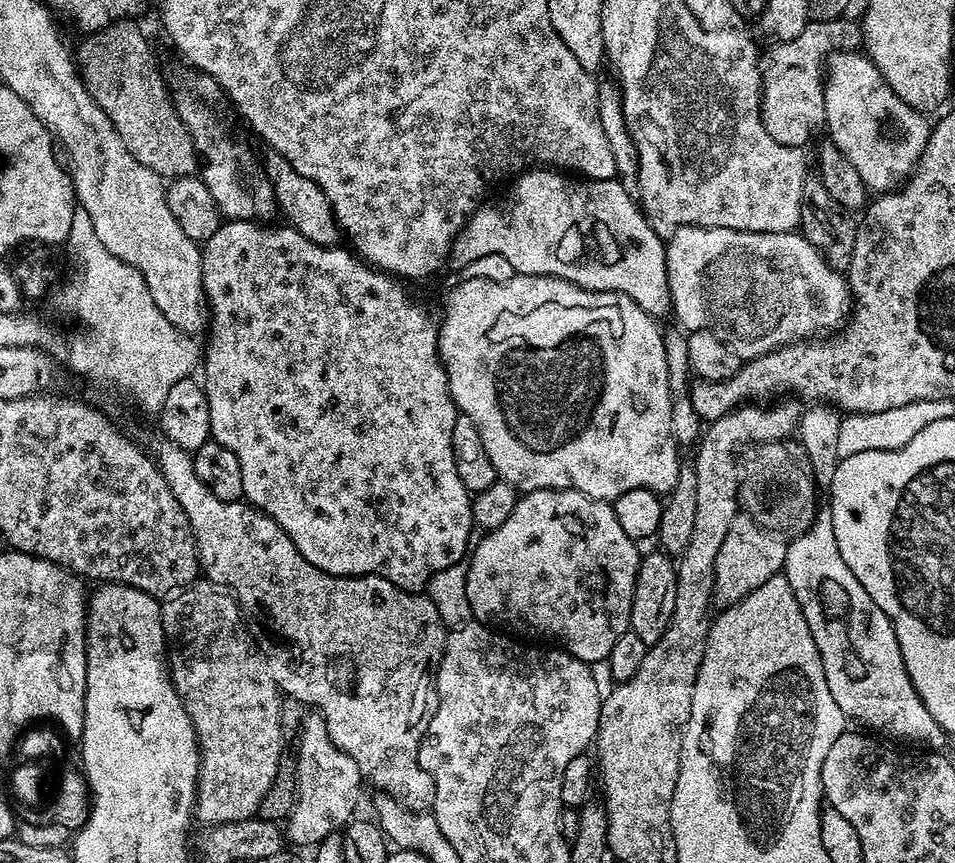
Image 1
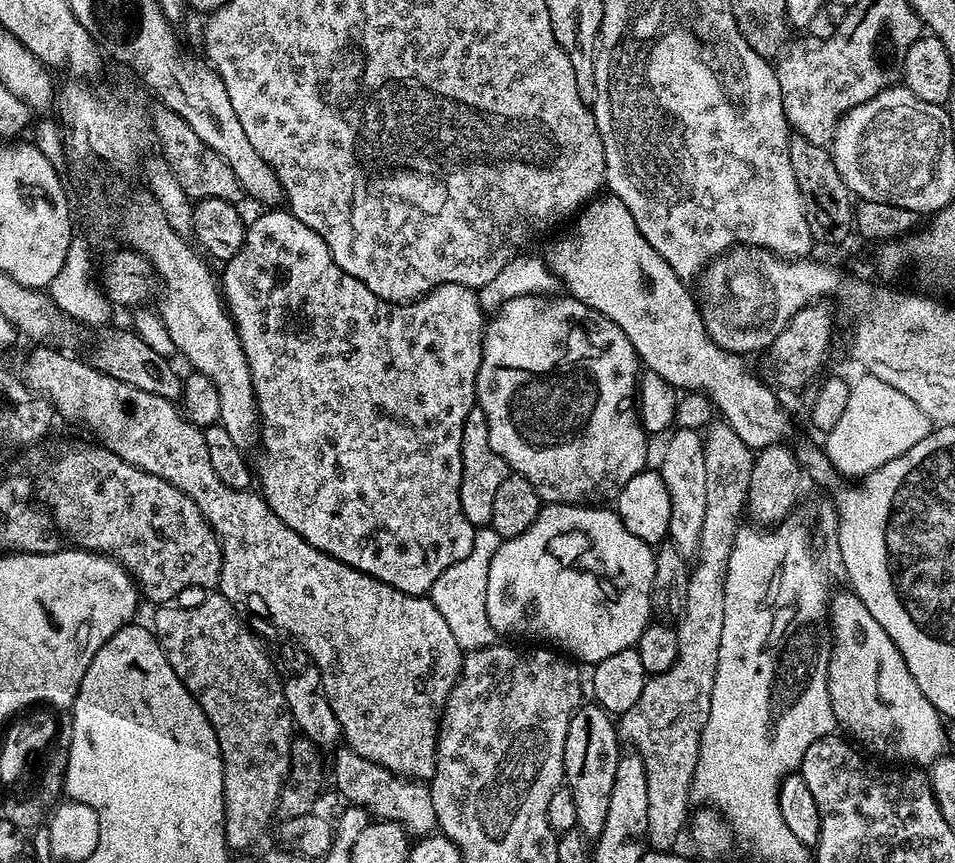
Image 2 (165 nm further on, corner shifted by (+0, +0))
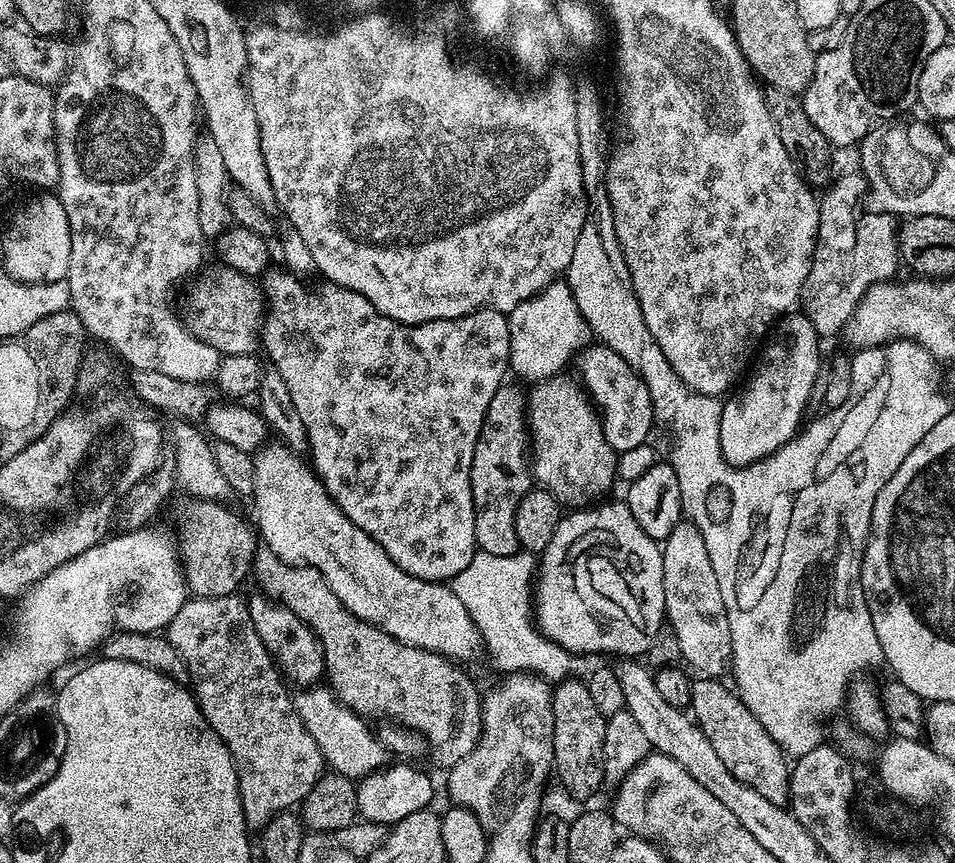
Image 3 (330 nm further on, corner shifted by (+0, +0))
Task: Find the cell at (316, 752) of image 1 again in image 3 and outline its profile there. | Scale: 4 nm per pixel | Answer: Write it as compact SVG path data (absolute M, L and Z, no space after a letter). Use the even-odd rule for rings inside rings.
M263 594L255 595L247 597L246 600L250 622L254 622L254 630L258 630L258 638L262 638L283 679L300 684L296 686L319 685L325 675L324 651L322 642L314 634L314 630L310 630L310 626L306 626L306 622L302 622L302 618L298 618L298 614L294 614L294 610L290 610L284 604L279 604L278 601L271 600Z

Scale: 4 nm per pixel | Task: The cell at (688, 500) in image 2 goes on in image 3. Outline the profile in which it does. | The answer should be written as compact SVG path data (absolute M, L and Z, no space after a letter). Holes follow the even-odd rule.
M687 518L681 519L680 524L674 526L672 533L662 541L662 590L666 620L678 636L683 663L689 669L697 668L701 677L723 677L732 663L730 618L726 614L726 602L722 602L722 586L718 586L718 574L714 574L714 566L710 566L706 538L702 538L698 526L694 526Z

